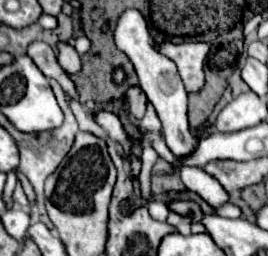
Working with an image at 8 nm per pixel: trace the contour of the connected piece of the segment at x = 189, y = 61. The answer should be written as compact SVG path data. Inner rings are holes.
M154 42L154 48L176 62L180 78L184 78L186 92L200 92L204 88L204 62L212 52L208 42Z

